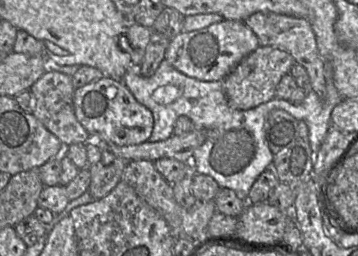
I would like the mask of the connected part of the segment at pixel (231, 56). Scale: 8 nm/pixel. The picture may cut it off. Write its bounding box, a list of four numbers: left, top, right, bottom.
[165,20,260,81]

